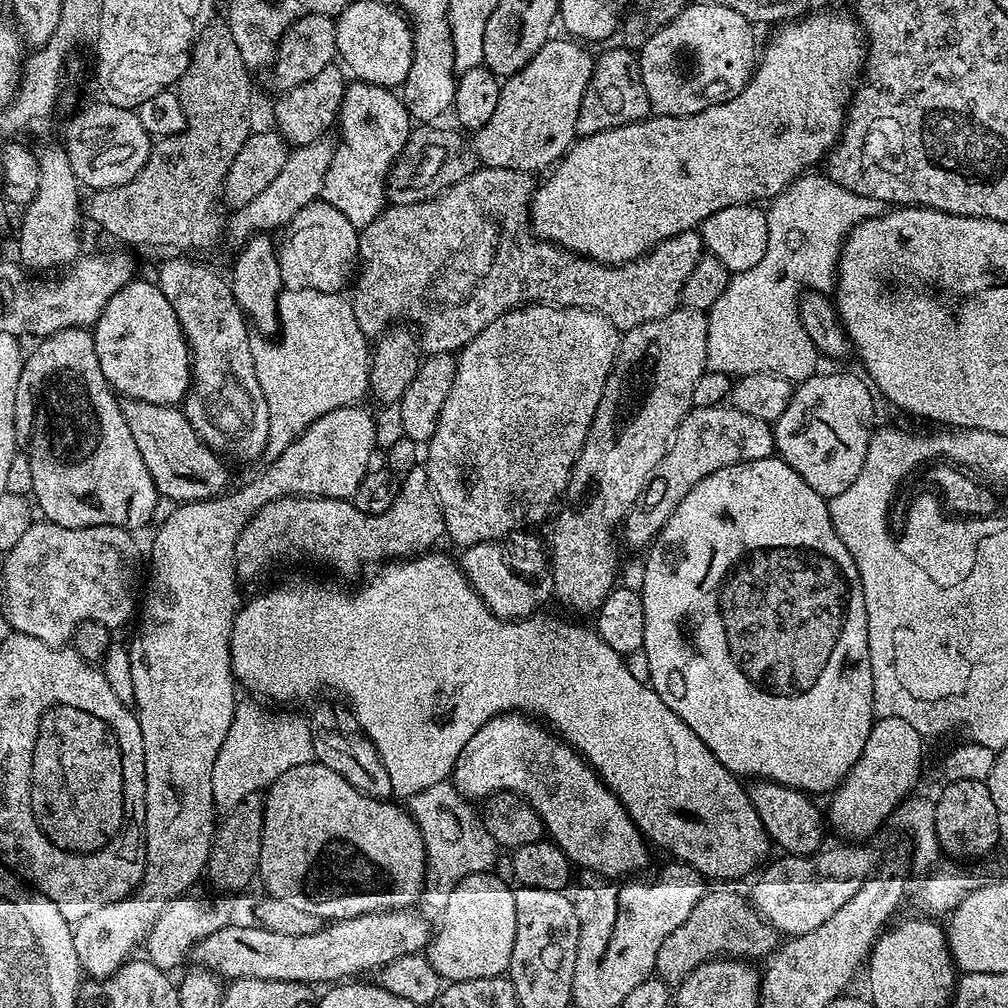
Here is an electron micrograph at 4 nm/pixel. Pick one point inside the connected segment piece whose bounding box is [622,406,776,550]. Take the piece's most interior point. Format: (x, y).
(708, 439)

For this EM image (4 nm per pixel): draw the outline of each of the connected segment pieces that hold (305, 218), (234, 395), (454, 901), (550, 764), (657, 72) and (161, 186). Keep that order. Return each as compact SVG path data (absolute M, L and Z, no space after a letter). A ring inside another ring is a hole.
M323 200L302 207L285 225L277 256L284 288L340 292L349 283L359 261L359 231L344 214Z
M177 257L166 261L154 280L166 294L166 302L174 306L174 314L178 314L192 357L192 382L182 401L184 416L213 452L236 460L263 457L268 441L268 415L254 374L250 330L244 313L236 305L231 283L225 277L223 280L204 264L195 264L195 259Z
M489 871L462 878L449 894L446 908L439 913L440 929L437 932L435 929L434 935L429 939L426 955L441 981L457 984L470 982L474 978L494 978L507 973L510 954L514 954L514 888L511 883L508 885L494 875Z
M520 714L493 716L486 722L486 726L482 726L482 730L478 730L478 734L474 734L474 738L470 738L470 742L466 742L466 746L462 746L456 767L452 769L451 779L454 781L454 788L465 798L487 798L497 792L512 792L515 796L522 797L540 816L551 843L557 844L577 869L589 868L600 876L624 878L629 874L639 873L636 871L648 864L649 845L636 829L634 821L629 818L620 799L604 785L580 753L535 719L525 718Z
M710 2L689 3L638 50L640 77L642 86L646 86L649 109L658 116L689 116L710 106L730 102L730 98L742 94L758 63L758 44L756 48L756 36L752 31L752 21L742 18L738 10L714 6Z
M225 21L214 22L199 31L193 41L188 65L178 81L178 95L185 112L185 128L173 136L153 143L146 162L134 178L120 186L89 191L82 200L82 212L92 224L97 224L108 236L124 244L149 244L152 248L181 248L181 253L196 254L212 247L226 228L226 216L220 213L226 170L248 141L248 103L252 100L252 80L244 65L237 42Z

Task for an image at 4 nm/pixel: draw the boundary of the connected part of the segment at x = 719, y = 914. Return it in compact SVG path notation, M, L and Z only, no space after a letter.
M705 891L704 897L690 910L686 922L662 942L656 959L655 979L678 986L707 960L732 957L749 962L771 957L778 947L778 933L736 892Z

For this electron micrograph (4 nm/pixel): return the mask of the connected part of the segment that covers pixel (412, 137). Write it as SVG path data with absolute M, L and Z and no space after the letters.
M416 126L408 135L406 146L388 172L386 200L389 205L417 204L423 200L431 200L439 192L445 192L476 171L478 161L475 147L469 141L467 144L455 127L436 127L440 126Z

